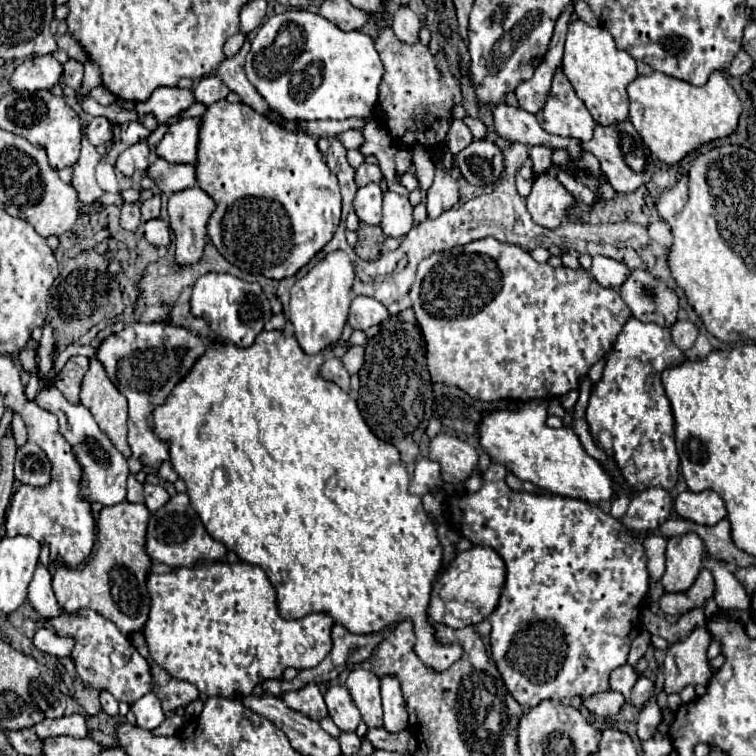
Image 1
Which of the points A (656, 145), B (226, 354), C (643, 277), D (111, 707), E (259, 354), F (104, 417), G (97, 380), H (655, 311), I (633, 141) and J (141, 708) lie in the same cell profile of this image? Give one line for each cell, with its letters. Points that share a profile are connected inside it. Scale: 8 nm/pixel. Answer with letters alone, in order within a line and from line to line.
A
B E
C H
D
F G
I
J

